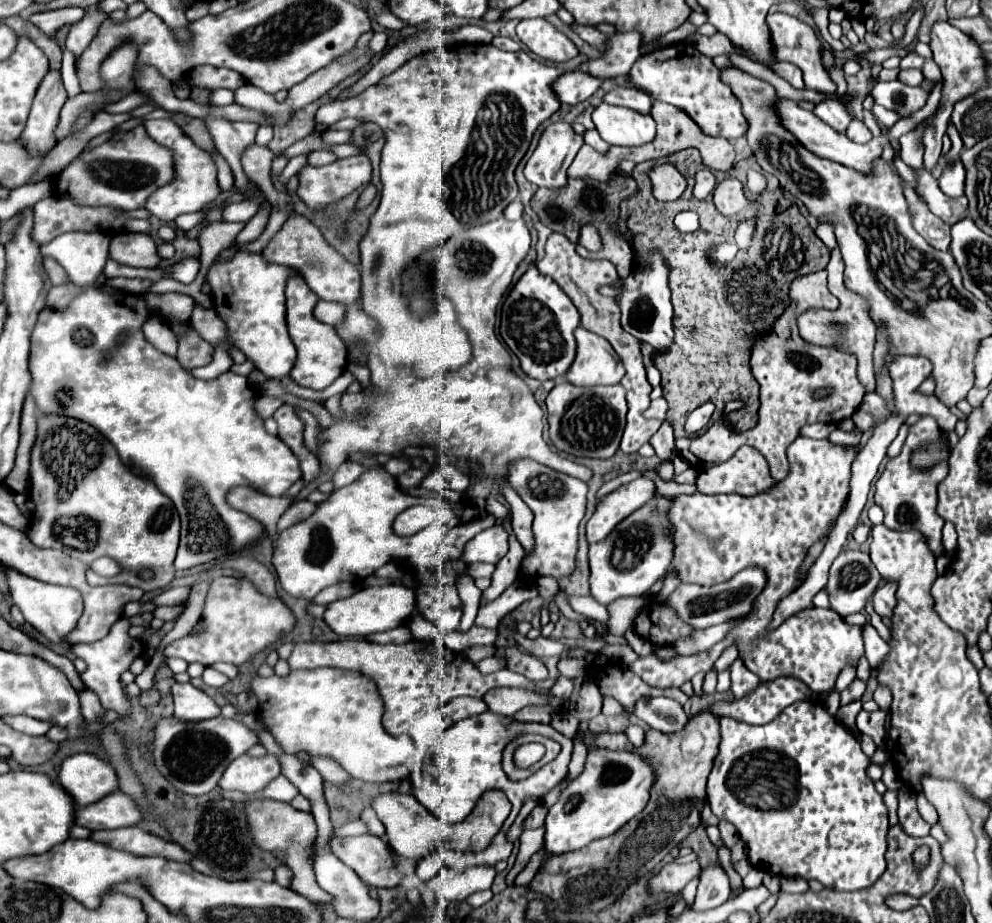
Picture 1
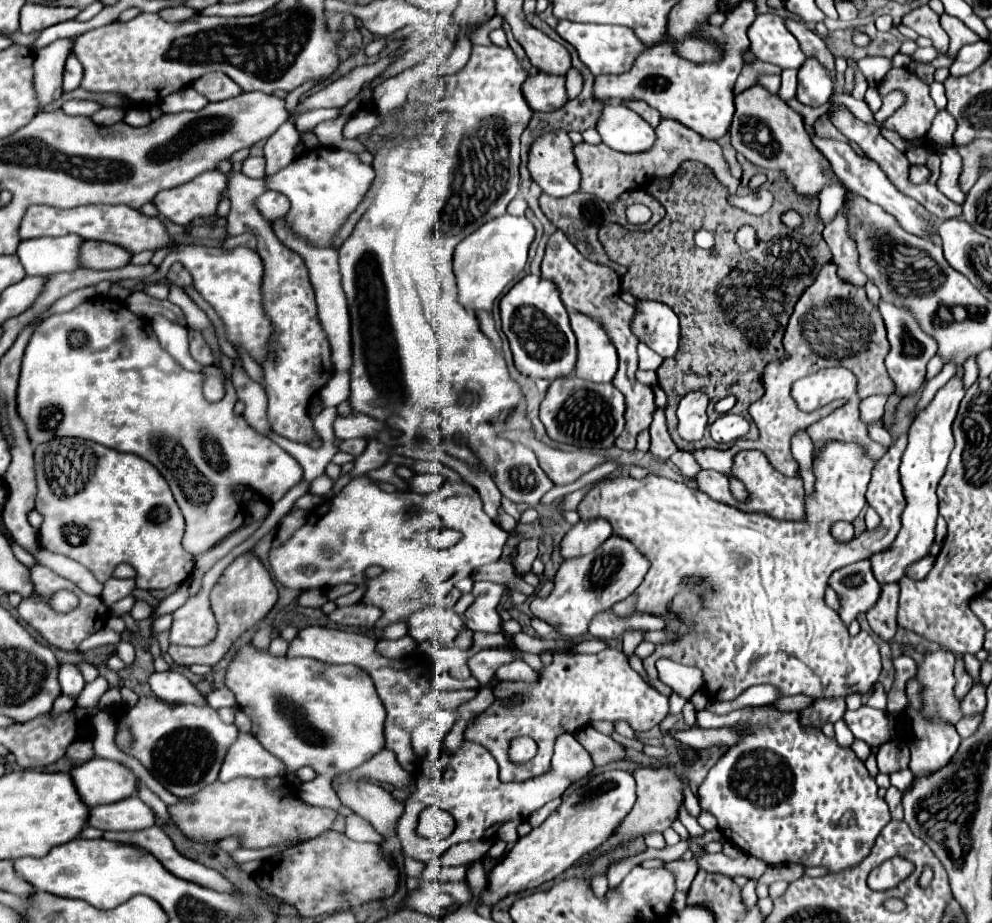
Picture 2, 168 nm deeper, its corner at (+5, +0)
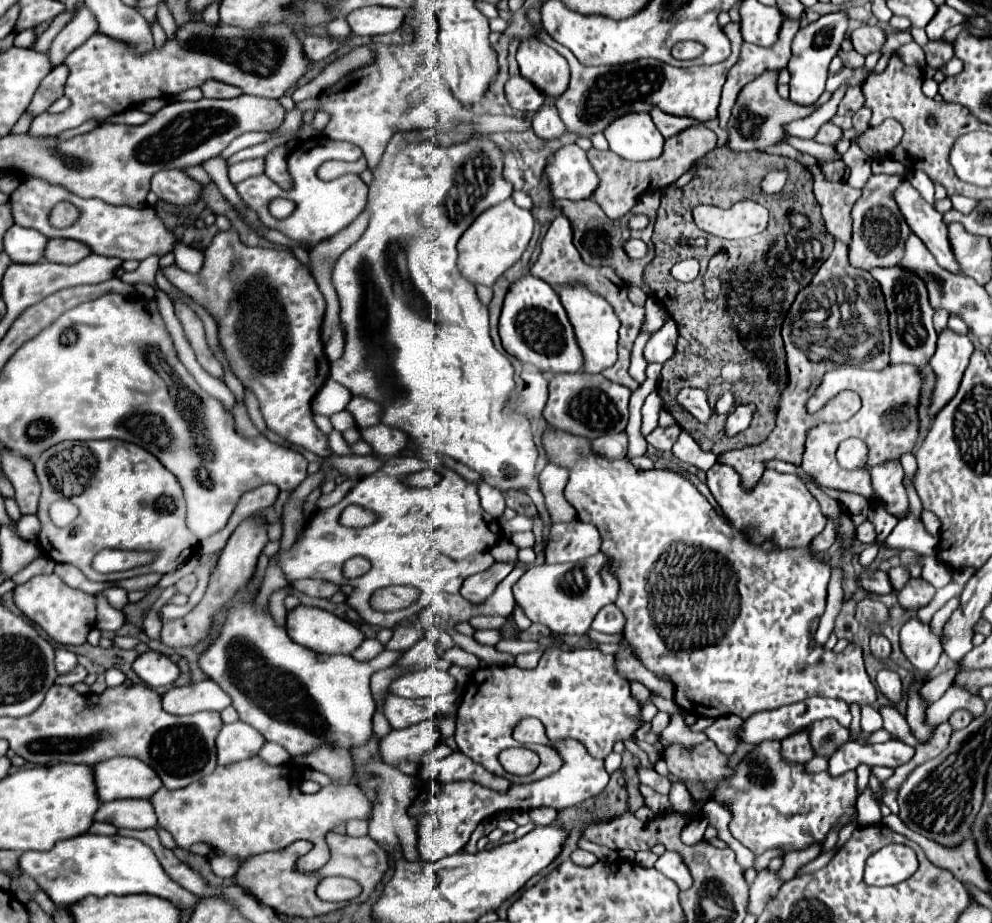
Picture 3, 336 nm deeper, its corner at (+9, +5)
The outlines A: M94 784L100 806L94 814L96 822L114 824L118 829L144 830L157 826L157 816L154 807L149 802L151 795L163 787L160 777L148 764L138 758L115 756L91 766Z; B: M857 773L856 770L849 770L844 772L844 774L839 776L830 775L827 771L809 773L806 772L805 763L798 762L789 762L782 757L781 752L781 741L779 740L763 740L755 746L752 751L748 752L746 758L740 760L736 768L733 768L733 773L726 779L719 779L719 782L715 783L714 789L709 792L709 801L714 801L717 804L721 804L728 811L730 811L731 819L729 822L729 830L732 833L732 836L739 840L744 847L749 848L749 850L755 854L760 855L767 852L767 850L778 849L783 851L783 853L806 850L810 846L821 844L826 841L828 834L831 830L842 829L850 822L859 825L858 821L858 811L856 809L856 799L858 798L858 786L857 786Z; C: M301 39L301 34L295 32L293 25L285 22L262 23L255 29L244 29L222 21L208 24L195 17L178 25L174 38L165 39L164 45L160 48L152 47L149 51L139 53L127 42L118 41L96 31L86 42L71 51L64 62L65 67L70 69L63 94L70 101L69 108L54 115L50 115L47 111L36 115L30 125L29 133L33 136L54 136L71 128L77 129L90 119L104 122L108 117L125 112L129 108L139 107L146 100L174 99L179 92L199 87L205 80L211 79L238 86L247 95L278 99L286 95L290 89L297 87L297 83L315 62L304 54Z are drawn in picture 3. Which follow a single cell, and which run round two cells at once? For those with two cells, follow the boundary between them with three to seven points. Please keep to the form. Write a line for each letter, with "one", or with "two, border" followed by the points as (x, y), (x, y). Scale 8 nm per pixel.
A: two, border (148, 799), (146, 797), (119, 798), (101, 803)
B: one
C: one

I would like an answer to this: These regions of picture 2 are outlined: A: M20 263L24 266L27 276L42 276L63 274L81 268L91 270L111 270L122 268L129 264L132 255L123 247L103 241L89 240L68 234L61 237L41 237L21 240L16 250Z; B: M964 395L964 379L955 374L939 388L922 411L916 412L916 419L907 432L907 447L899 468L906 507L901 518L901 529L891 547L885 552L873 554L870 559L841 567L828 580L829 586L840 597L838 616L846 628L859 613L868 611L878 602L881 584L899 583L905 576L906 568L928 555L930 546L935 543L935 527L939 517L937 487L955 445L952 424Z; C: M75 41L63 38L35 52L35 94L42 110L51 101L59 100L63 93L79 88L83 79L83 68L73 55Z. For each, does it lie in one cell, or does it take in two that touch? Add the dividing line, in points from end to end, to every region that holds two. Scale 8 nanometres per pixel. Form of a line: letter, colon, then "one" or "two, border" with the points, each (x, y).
A: two, border (83, 240), (79, 246), (77, 259), (80, 268)
B: two, border (870, 559), (872, 574), (881, 583)
C: two, border (72, 54), (66, 59), (64, 64), (61, 82), (61, 90), (63, 92)

